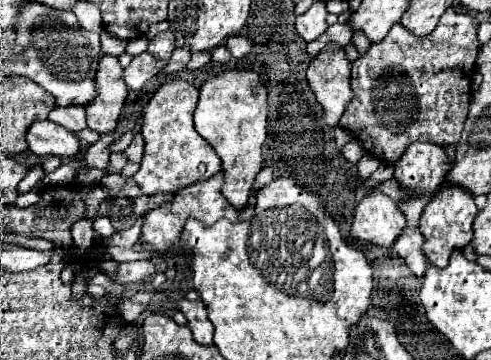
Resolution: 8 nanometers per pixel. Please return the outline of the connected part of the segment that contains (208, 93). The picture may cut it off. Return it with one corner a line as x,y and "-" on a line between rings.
224,71
218,77
206,81
200,89
198,107
194,111
194,125
200,137
206,139
222,159
222,195
236,209
246,205
254,177
264,167
262,145
268,135
266,115
266,87
262,85
260,75
254,71

